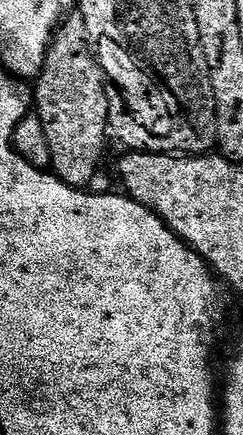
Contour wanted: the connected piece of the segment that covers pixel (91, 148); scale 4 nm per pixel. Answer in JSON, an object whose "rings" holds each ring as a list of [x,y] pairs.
{"rings":[[[72,17],[63,25],[47,46],[44,68],[34,85],[34,111],[46,127],[51,172],[66,184],[84,189],[95,179],[104,157],[104,140],[110,137],[108,82],[90,44],[85,18]]]}

